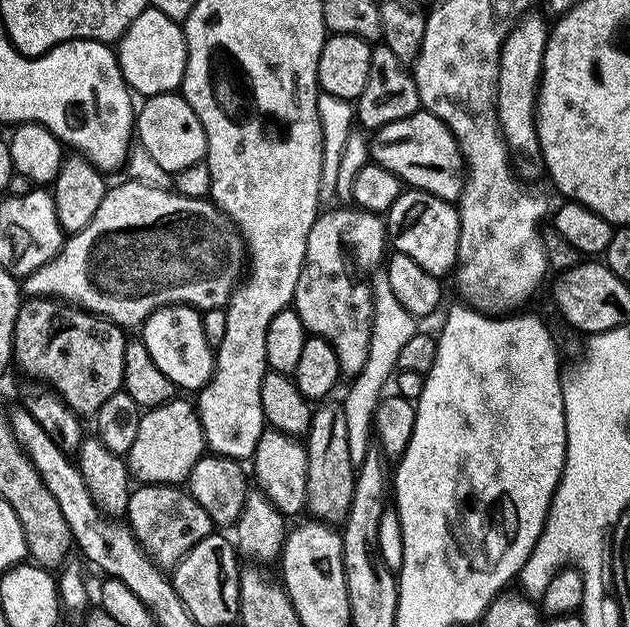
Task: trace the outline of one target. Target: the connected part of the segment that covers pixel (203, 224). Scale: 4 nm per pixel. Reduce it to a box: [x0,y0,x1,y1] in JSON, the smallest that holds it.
[23,180,247,328]

